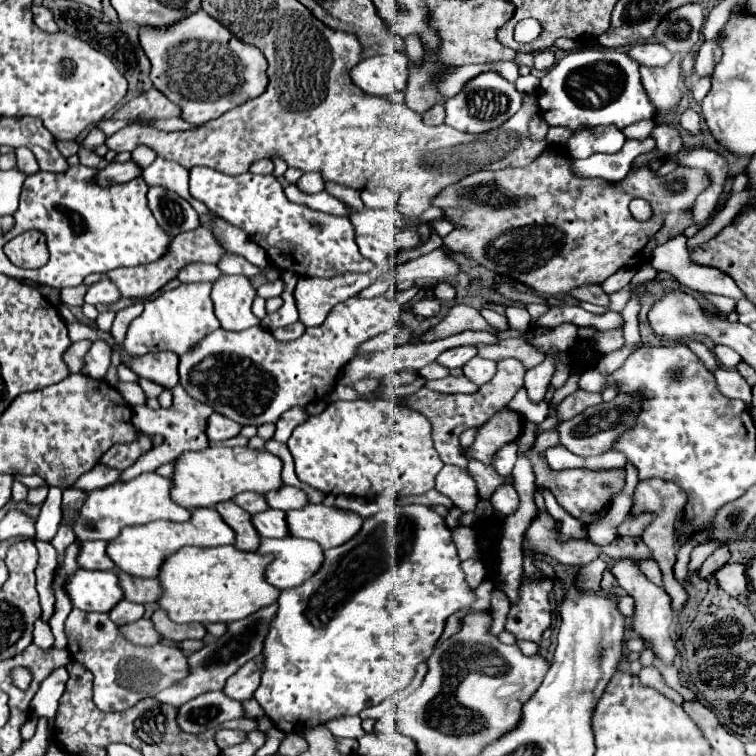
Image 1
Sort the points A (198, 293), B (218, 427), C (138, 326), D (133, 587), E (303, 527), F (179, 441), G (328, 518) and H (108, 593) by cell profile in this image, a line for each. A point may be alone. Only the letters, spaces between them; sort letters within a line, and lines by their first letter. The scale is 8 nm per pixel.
A C
B
D
E G
F
H

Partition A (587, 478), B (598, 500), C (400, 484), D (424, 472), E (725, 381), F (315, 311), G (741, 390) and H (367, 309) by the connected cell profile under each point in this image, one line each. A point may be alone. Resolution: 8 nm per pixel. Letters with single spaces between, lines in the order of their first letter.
A B
C D
E G
F
H

